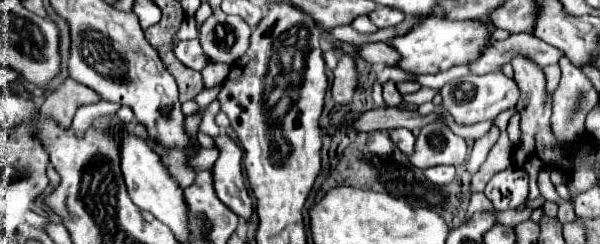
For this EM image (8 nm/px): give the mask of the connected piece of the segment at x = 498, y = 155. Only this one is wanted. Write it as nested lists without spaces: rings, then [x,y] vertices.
[[[515,107],[500,113],[500,138],[492,146],[492,150],[488,152],[488,158],[484,160],[482,168],[472,176],[472,192],[482,192],[484,186],[488,184],[488,180],[494,174],[506,170],[512,164],[512,160],[510,160],[510,156],[512,156],[512,144],[508,140],[506,128],[510,118],[517,113]]]

